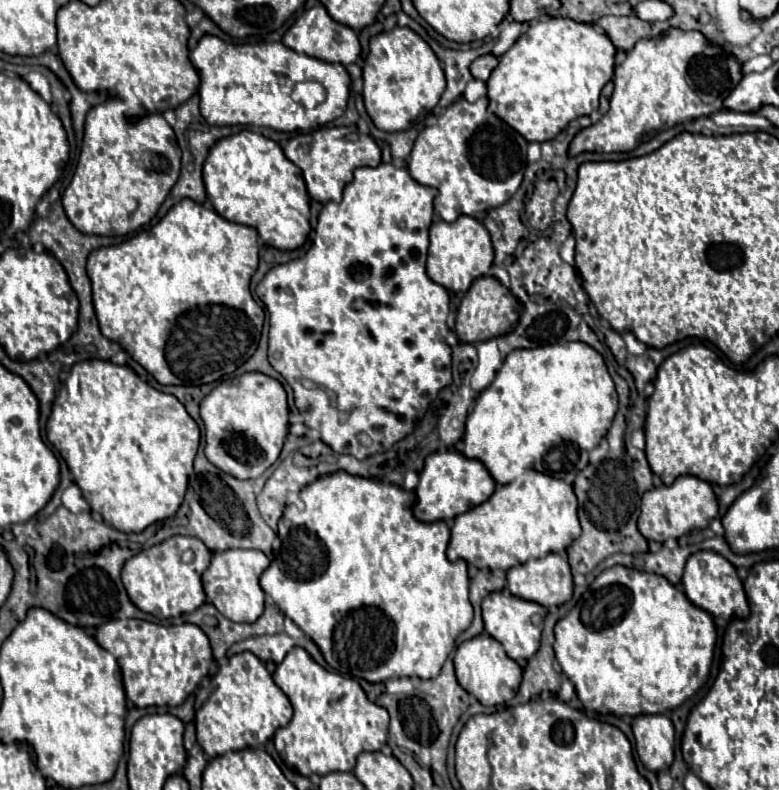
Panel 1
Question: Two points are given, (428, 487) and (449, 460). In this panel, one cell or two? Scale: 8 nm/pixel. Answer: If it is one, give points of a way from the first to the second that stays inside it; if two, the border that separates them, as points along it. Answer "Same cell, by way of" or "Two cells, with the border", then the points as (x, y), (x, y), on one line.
Same cell, by way of (425, 485), (431, 464)

